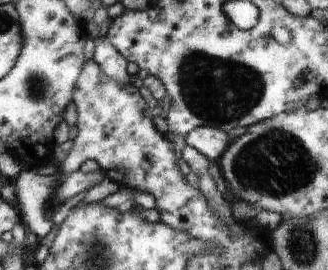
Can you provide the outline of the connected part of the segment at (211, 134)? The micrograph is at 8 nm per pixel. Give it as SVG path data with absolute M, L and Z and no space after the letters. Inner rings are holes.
M211 126L192 129L185 137L186 145L194 147L210 160L219 159L233 139L226 131Z

